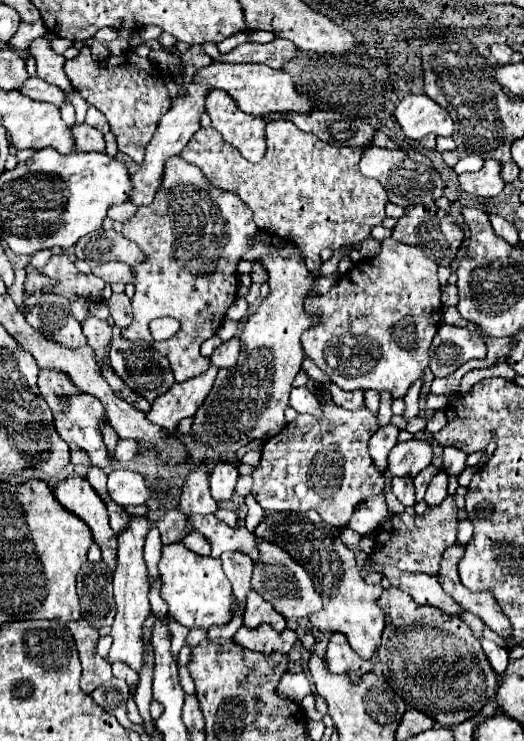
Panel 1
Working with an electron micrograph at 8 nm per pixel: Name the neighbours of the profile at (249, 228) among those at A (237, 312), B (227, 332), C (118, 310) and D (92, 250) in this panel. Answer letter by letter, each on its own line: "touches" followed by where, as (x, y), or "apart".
A: touches (230, 305)
B: touches (221, 324)
C: touches (131, 313)
D: touches (137, 247)

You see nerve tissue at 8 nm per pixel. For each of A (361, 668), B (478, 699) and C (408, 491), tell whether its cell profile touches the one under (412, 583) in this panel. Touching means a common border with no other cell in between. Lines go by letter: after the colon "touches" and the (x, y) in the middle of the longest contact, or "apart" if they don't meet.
A: apart
B: touches (424, 605)
C: apart

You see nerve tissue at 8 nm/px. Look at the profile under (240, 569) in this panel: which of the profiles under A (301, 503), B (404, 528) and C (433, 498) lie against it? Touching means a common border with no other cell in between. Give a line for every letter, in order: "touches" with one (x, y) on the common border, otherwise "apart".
A: apart
B: apart
C: apart

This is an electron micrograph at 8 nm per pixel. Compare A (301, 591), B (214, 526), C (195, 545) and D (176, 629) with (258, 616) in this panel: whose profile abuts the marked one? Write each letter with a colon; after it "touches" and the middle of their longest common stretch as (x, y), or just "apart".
A: touches (269, 601)
B: apart
C: apart
D: apart

